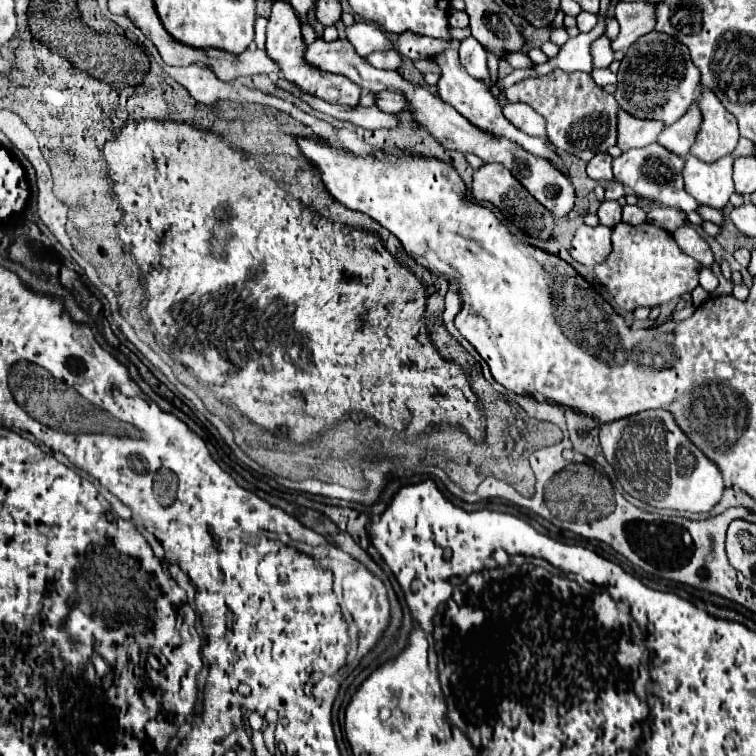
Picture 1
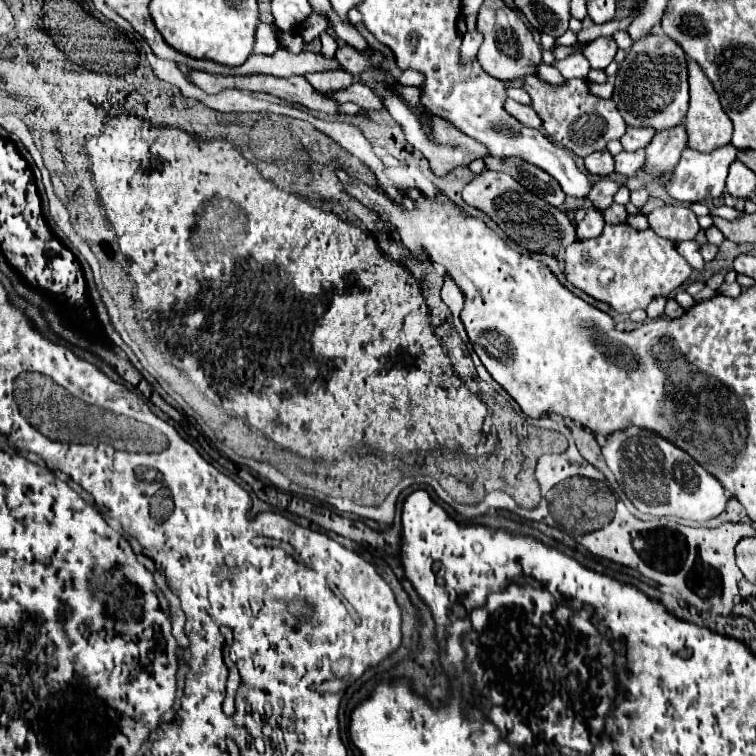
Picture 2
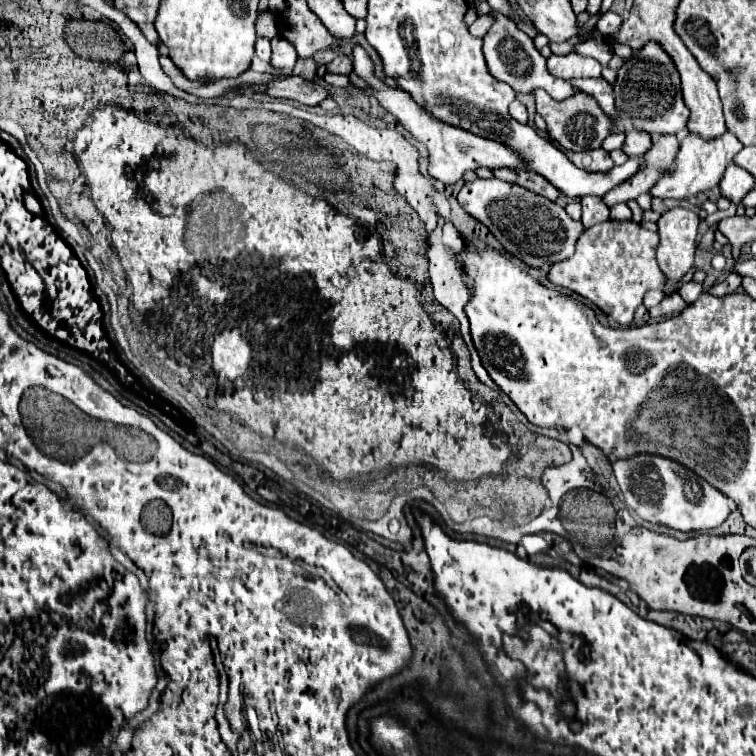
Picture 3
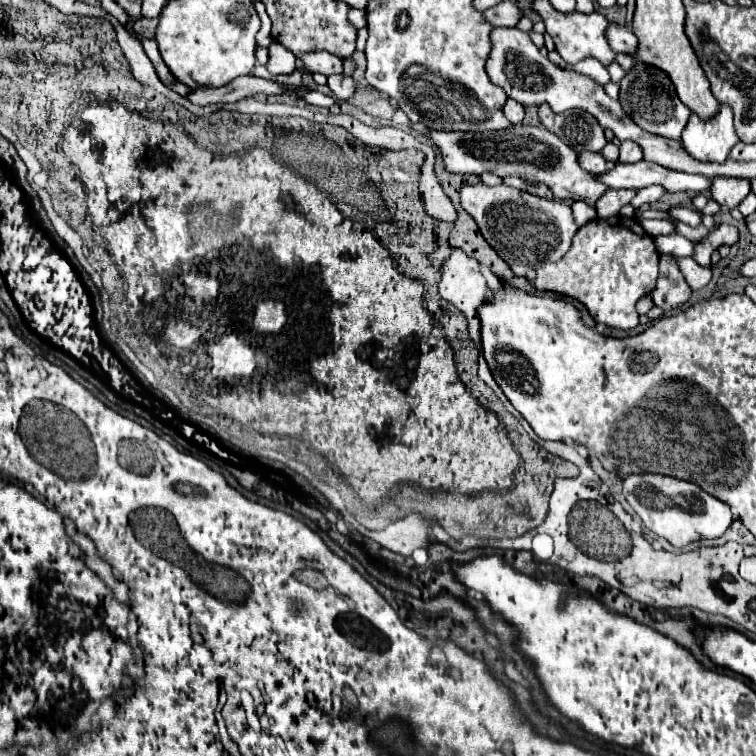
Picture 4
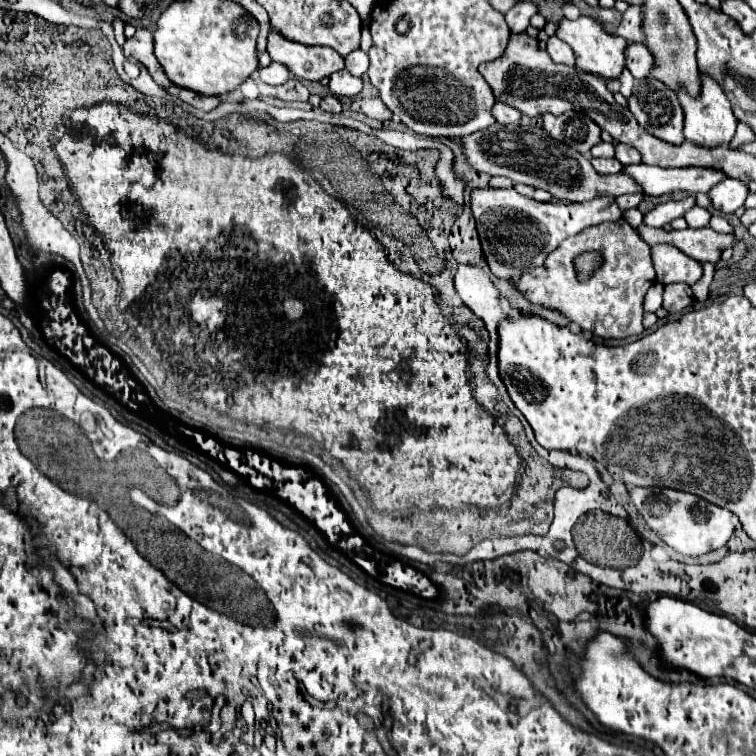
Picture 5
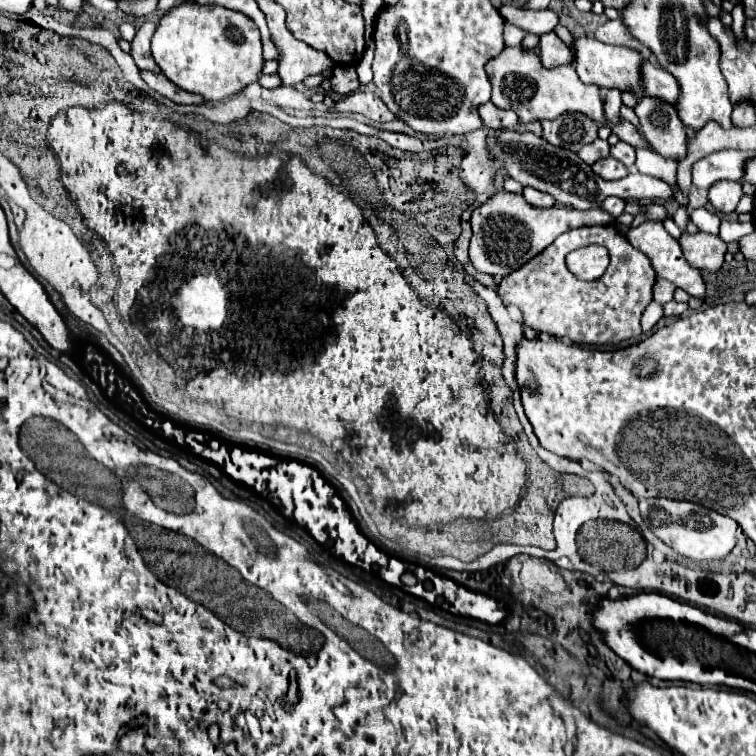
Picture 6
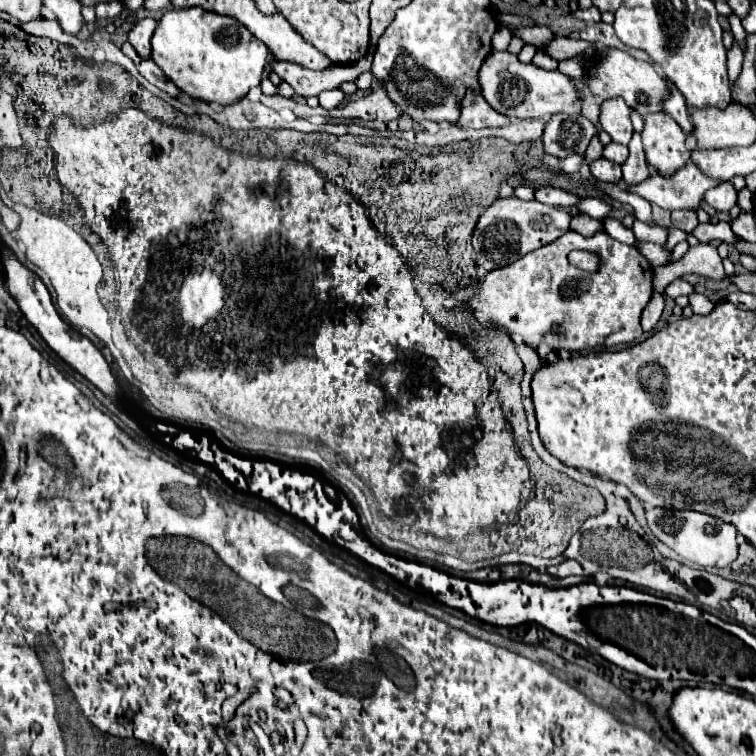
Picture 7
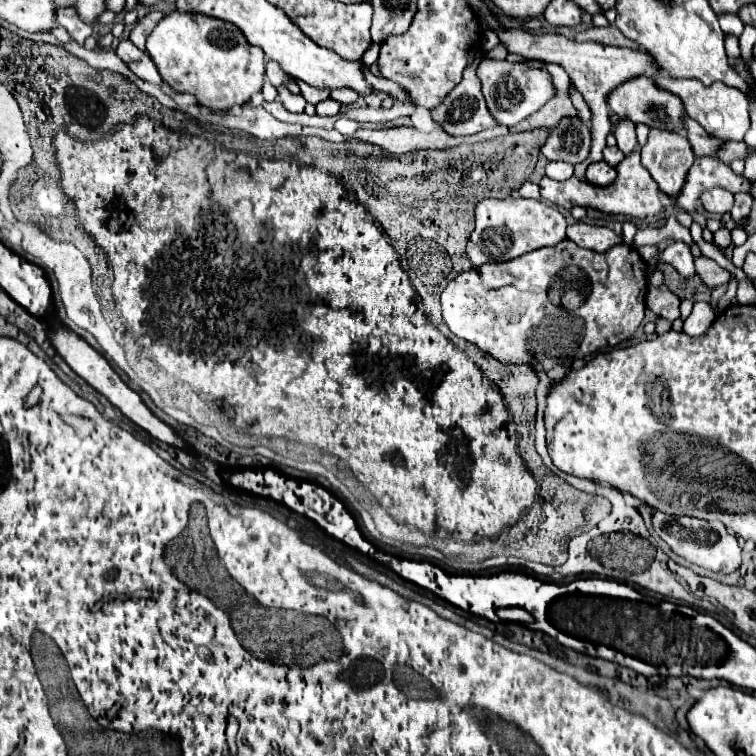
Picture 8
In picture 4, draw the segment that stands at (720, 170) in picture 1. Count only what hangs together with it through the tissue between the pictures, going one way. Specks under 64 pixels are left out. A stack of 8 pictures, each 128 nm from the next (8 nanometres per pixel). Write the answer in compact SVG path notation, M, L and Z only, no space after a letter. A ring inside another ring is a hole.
M722 106L720 114L708 122L702 122L692 114L682 132L684 150L700 162L726 162L730 150L738 142L732 124L732 110L728 106ZM648 186L648 188L642 188L642 190L632 198L630 204L632 204L634 208L638 208L638 206L642 206L642 204L650 204L650 202L660 200L664 194L666 194L666 188L662 188L662 186Z

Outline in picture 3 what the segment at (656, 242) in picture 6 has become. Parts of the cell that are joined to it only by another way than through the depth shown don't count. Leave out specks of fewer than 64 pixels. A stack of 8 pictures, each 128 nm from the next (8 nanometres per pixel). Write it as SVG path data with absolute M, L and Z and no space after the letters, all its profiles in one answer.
M688 282L688 284L684 284L684 286L678 290L678 294L680 294L688 304L692 304L692 302L696 302L696 300L704 294L704 288L702 288L702 284Z

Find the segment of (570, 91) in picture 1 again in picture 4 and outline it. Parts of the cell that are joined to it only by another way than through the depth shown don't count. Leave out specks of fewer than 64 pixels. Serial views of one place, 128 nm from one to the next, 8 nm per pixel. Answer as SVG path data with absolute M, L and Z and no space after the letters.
M540 104L538 116L546 130L554 132L560 140L564 140L564 144L568 144L576 152L600 152L606 146L604 130L590 112L568 110L556 114L548 104Z

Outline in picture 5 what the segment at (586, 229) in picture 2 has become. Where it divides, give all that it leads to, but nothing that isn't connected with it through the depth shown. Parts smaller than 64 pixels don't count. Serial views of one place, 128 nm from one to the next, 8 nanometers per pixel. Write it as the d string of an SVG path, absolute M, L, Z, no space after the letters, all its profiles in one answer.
M496 122L486 130L460 138L460 146L464 150L468 164L476 172L480 174L484 172L490 176L506 176L512 182L522 182L534 188L542 188L562 202L586 202L598 196L618 196L618 194L640 192L640 188L632 184L630 176L598 174L592 168L588 158L584 158L574 148L550 138L548 132L538 126Z

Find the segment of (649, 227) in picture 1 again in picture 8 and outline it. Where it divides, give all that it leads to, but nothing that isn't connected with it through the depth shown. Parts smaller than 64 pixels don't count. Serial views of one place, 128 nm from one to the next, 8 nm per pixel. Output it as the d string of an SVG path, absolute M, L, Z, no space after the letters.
M562 240L560 244L552 246L552 248L540 248L540 252L528 252L528 256L518 256L516 260L508 260L504 264L484 264L480 268L472 268L468 272L462 272L460 276L456 276L456 280L452 280L444 292L442 292L442 316L446 326L462 340L476 344L478 348L482 348L484 352L492 354L494 358L498 358L500 362L512 362L512 364L530 364L534 370L550 370L554 364L550 364L550 360L562 362L564 358L586 358L592 352L606 348L606 346L616 346L620 342L626 342L628 338L632 338L636 334L636 330L640 328L642 320L644 320L644 310L646 310L646 302L644 296L648 292L648 266L646 262L640 258L638 250L628 246L628 244L616 244L606 252L594 252L588 248L578 248L572 240Z

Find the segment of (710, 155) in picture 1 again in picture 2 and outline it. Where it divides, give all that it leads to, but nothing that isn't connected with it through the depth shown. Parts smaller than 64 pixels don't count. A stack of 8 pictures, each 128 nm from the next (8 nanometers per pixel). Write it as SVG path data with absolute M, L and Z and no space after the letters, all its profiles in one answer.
M690 60L688 62L688 82L690 82L690 108L686 116L686 128L688 128L688 146L698 152L712 152L714 148L726 146L732 142L732 120L728 114L722 112L720 100L710 84L710 80L704 76L704 72Z

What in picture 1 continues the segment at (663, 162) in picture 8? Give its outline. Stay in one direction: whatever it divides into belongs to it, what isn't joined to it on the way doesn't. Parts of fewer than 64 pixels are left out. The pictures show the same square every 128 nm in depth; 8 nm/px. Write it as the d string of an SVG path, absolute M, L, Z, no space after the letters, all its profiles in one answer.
M648 32L636 40L618 70L618 90L614 94L620 108L636 118L662 120L666 126L676 122L694 102L694 92L700 86L700 70L694 66L684 44L664 32Z

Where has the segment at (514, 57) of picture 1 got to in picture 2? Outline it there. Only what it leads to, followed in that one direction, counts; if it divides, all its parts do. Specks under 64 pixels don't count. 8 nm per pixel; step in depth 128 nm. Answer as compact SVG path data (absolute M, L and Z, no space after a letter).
M540 62L540 64L536 66L536 74L538 74L542 80L550 82L550 84L562 84L562 82L566 80L566 78L562 78L562 74L560 74L556 68L546 66L544 62Z

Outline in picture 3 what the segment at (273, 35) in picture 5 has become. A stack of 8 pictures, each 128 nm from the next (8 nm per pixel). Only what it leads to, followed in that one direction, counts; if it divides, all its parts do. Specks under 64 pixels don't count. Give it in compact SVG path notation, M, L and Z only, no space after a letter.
M338 54L330 64L328 64L328 72L332 74L350 74L352 72L352 60L344 54Z

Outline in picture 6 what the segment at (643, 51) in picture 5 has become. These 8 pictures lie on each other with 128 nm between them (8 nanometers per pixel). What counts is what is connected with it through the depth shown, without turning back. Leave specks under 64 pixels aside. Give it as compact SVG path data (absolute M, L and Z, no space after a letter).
M644 60L640 66L640 74L642 74L640 80L642 80L644 94L652 94L656 98L676 104L676 96L680 94L680 88L668 70L654 66L650 60Z

